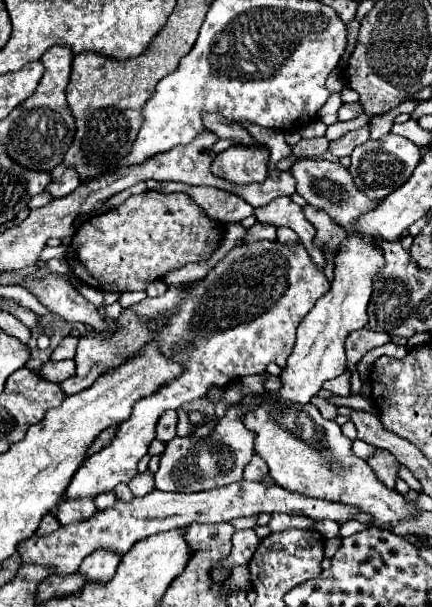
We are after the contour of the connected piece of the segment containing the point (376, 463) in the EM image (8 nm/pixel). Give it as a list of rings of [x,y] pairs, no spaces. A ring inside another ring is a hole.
[[[376,449],[368,459],[366,463],[374,469],[376,477],[390,489],[394,489],[396,485],[396,479],[400,477],[400,463],[394,459],[394,455],[390,455],[388,451],[382,451],[382,449]]]

